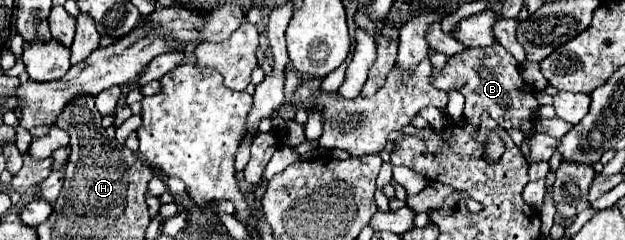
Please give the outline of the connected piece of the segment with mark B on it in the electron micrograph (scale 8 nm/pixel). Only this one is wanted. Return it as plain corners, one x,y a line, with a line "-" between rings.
493,44
487,48
469,48
449,56
441,72
437,72
437,68
431,70
431,84
445,90
455,88
465,96
465,118
469,124
479,126
481,112
489,112
489,116
501,128
509,130
513,126
519,126
521,118
535,118
539,108
535,100
535,90
525,84
519,72
521,70
515,58
503,46

